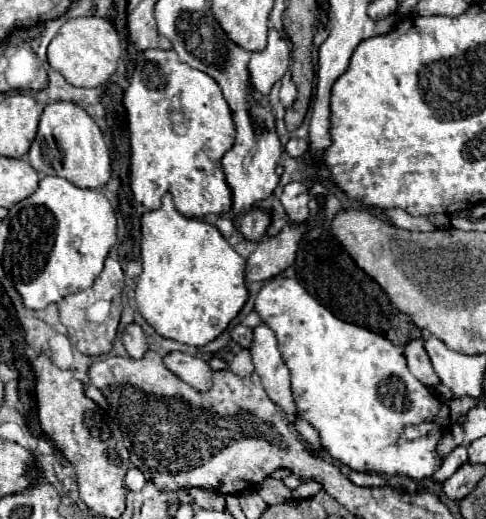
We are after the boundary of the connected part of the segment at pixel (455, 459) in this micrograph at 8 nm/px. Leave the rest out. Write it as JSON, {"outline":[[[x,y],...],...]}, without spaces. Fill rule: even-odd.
{"outline":[[[455,447],[455,451],[451,451],[451,455],[443,461],[443,467],[437,469],[437,473],[433,475],[433,479],[435,481],[449,479],[465,461],[467,461],[467,447]]]}

